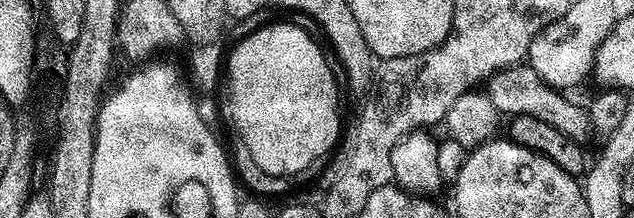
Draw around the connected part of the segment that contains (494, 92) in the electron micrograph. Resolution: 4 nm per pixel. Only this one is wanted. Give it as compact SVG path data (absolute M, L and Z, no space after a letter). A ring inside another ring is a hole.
M521 64L518 66L507 66L504 70L499 70L487 79L486 93L494 104L494 108L500 110L501 115L515 116L518 114L529 114L538 120L546 120L546 124L551 124L558 128L558 132L563 132L570 136L570 140L584 144L588 137L593 137L594 131L592 121L587 109L576 102L571 102L564 94L559 94L555 90L553 83L542 77L533 66Z

